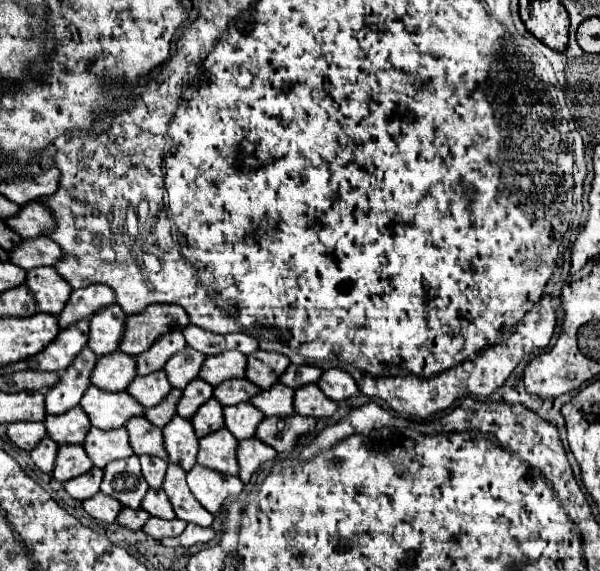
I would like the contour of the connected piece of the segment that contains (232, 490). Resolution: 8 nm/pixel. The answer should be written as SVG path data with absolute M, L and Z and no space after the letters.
M196 463L188 471L188 487L190 487L192 495L212 515L218 517L222 513L222 503L228 497L238 497L244 489L244 483L238 477L218 473L214 469L208 469L208 467L202 467L202 465Z

